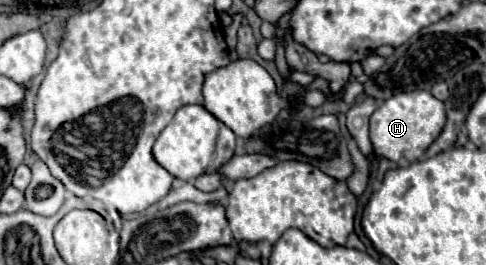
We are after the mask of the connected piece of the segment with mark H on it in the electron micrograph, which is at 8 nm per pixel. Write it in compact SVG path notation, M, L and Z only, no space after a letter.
M426 90L402 92L382 102L372 114L370 140L374 144L376 156L384 156L394 162L406 156L410 162L416 162L422 158L428 146L438 138L444 124L446 124L446 112L444 112L444 104L438 98L434 98Z

